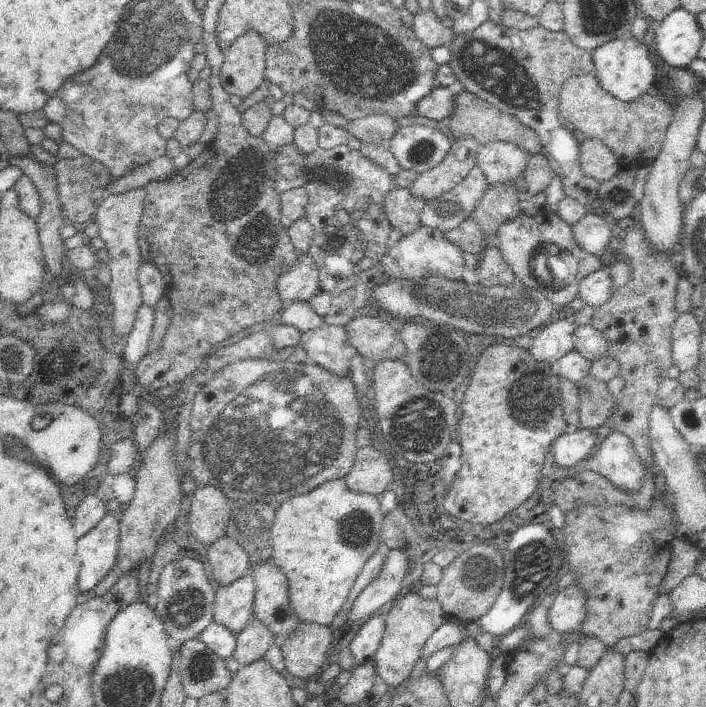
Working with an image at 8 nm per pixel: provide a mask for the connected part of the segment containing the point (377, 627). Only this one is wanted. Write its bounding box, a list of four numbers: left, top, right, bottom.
[349,615,385,666]

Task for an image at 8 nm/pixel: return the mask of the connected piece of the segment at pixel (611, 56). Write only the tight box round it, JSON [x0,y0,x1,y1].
[593,36,655,103]

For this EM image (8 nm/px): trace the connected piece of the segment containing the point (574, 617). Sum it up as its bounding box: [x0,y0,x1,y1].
[549,583,587,633]

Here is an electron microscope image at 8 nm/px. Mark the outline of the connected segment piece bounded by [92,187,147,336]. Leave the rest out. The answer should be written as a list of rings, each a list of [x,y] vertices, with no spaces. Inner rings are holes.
[[[144,187],[132,189],[117,195],[106,195],[99,199],[97,208],[92,219],[98,224],[99,238],[106,243],[110,252],[110,294],[112,294],[112,320],[114,320],[114,334],[127,336],[132,330],[136,313],[143,305],[141,284],[138,280],[139,270],[143,258],[138,244],[137,230],[143,215],[144,199],[147,192]]]

